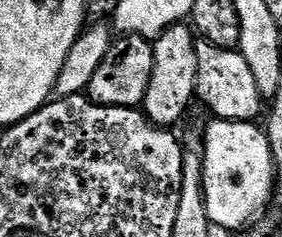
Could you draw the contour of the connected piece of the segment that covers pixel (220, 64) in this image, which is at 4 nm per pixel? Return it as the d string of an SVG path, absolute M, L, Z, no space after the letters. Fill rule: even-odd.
M198 40L195 50L196 60L199 62L197 101L202 101L214 113L215 119L254 122L261 110L263 113L264 102L259 97L256 80L252 77L252 68L248 68L248 60L244 60L238 50L225 50L205 40Z

